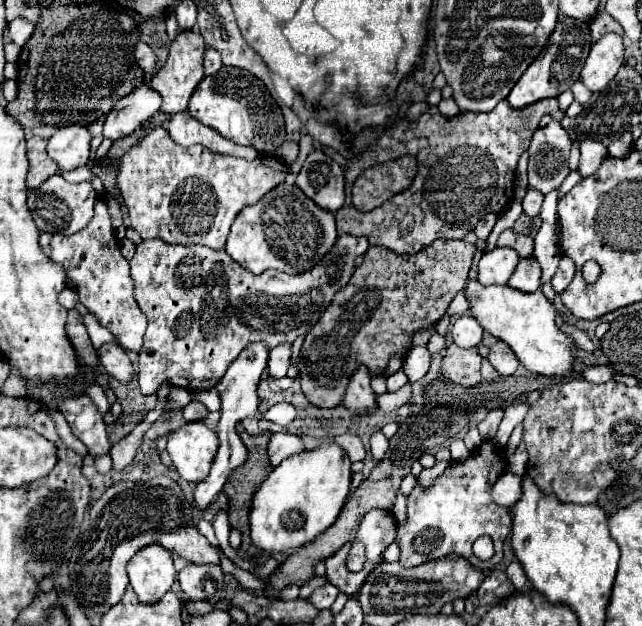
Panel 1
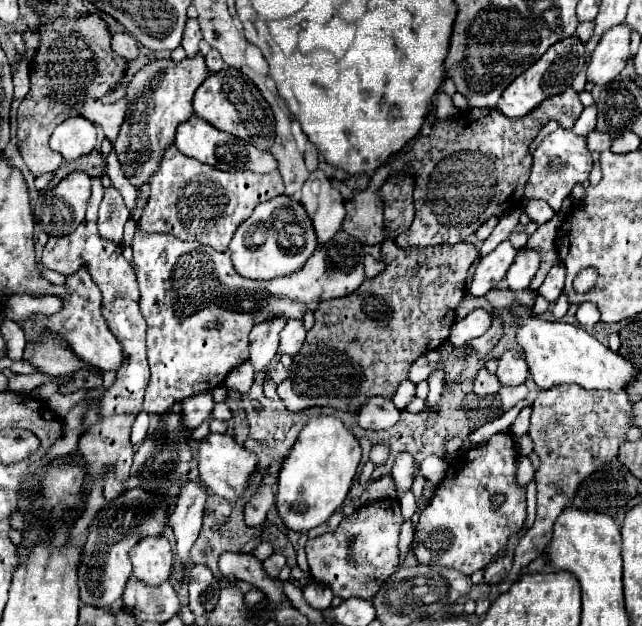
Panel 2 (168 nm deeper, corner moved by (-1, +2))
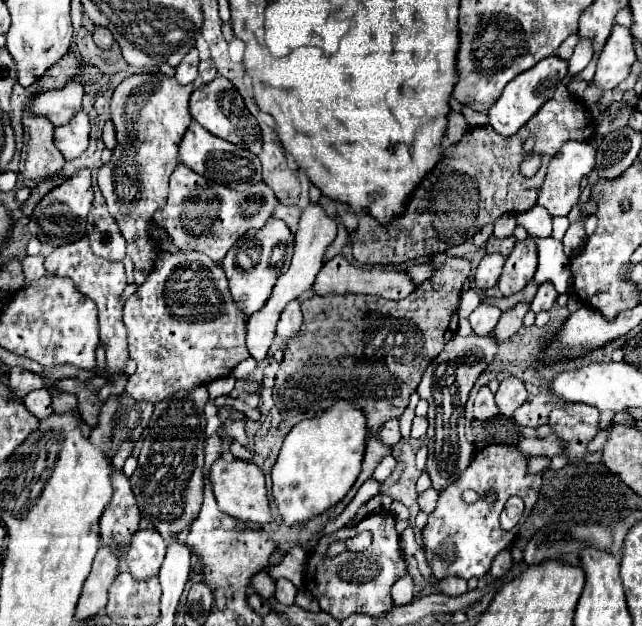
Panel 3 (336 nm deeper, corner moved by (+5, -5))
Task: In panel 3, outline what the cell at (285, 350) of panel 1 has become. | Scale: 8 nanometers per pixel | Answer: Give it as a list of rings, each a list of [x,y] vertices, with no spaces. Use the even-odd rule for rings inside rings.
[[[294,299],[294,301],[290,301],[290,303],[288,303],[288,307],[282,311],[280,321],[278,321],[276,335],[278,335],[278,337],[282,337],[284,341],[288,341],[292,335],[296,335],[296,333],[298,333],[300,323],[302,323],[300,301],[298,301],[298,299]]]

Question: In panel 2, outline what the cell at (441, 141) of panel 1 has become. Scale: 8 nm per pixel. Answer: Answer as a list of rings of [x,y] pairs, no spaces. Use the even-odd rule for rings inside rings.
[[[566,88],[566,92],[544,100],[538,108],[514,120],[504,116],[498,108],[470,108],[466,116],[460,116],[458,120],[436,120],[428,136],[416,136],[400,154],[392,156],[370,176],[364,190],[354,190],[352,198],[346,200],[342,230],[358,238],[362,244],[382,244],[386,240],[384,208],[382,204],[376,204],[376,200],[370,200],[370,194],[376,194],[376,188],[384,178],[388,178],[388,172],[394,166],[400,168],[408,164],[416,172],[416,214],[412,226],[404,234],[396,236],[396,246],[426,248],[466,240],[466,236],[474,234],[490,216],[504,216],[522,202],[522,188],[532,164],[528,144],[534,140],[538,130],[548,120],[556,120],[562,128],[572,128],[582,108],[578,92]]]

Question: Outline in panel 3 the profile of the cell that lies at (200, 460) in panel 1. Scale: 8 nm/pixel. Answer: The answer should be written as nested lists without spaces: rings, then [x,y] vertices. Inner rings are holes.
[[[220,457],[210,471],[210,483],[218,501],[218,507],[240,519],[240,521],[250,521],[250,523],[258,523],[258,525],[266,525],[270,521],[274,521],[274,515],[270,511],[270,501],[266,495],[266,485],[264,485],[264,473],[248,461],[240,461],[240,459],[226,459]]]

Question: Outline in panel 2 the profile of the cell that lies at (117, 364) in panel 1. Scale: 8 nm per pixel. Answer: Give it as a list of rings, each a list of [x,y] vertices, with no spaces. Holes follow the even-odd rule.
[[[82,268],[74,276],[68,276],[66,288],[70,290],[70,300],[64,300],[62,310],[58,314],[54,314],[54,316],[32,316],[24,324],[26,338],[28,340],[36,340],[38,334],[42,332],[42,328],[48,328],[52,332],[62,334],[78,358],[82,358],[88,364],[100,368],[102,372],[108,372],[108,370],[116,372],[122,366],[124,352],[122,352],[120,342],[110,332],[110,328],[106,326],[106,322],[104,322],[104,318],[100,314],[100,300],[102,300],[102,296],[98,292],[98,286],[92,282],[90,274]]]

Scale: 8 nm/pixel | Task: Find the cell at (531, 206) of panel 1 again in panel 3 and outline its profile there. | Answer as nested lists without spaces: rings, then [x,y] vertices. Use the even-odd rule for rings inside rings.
[[[534,205],[530,211],[516,215],[516,221],[528,231],[534,239],[544,239],[552,235],[552,217],[540,205]]]

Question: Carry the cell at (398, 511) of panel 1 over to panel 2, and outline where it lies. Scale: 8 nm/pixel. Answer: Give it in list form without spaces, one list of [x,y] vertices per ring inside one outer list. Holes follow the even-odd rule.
[[[410,520],[404,521],[402,524],[402,528],[400,528],[400,536],[399,536],[399,551],[400,556],[402,556],[402,560],[404,560],[404,556],[406,556],[406,552],[410,550],[410,544],[412,544],[412,540],[414,540],[414,530],[412,530],[412,523]]]

